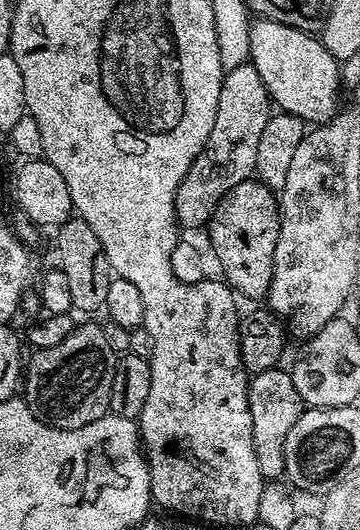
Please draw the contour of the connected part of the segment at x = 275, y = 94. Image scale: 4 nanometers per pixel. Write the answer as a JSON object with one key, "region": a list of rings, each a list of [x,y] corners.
{"region":[[[253,18],[249,26],[251,65],[258,69],[262,85],[266,85],[268,97],[281,112],[288,112],[303,119],[305,124],[319,125],[335,117],[340,103],[340,63],[329,53],[315,34],[290,25],[282,25],[273,19]]]}

